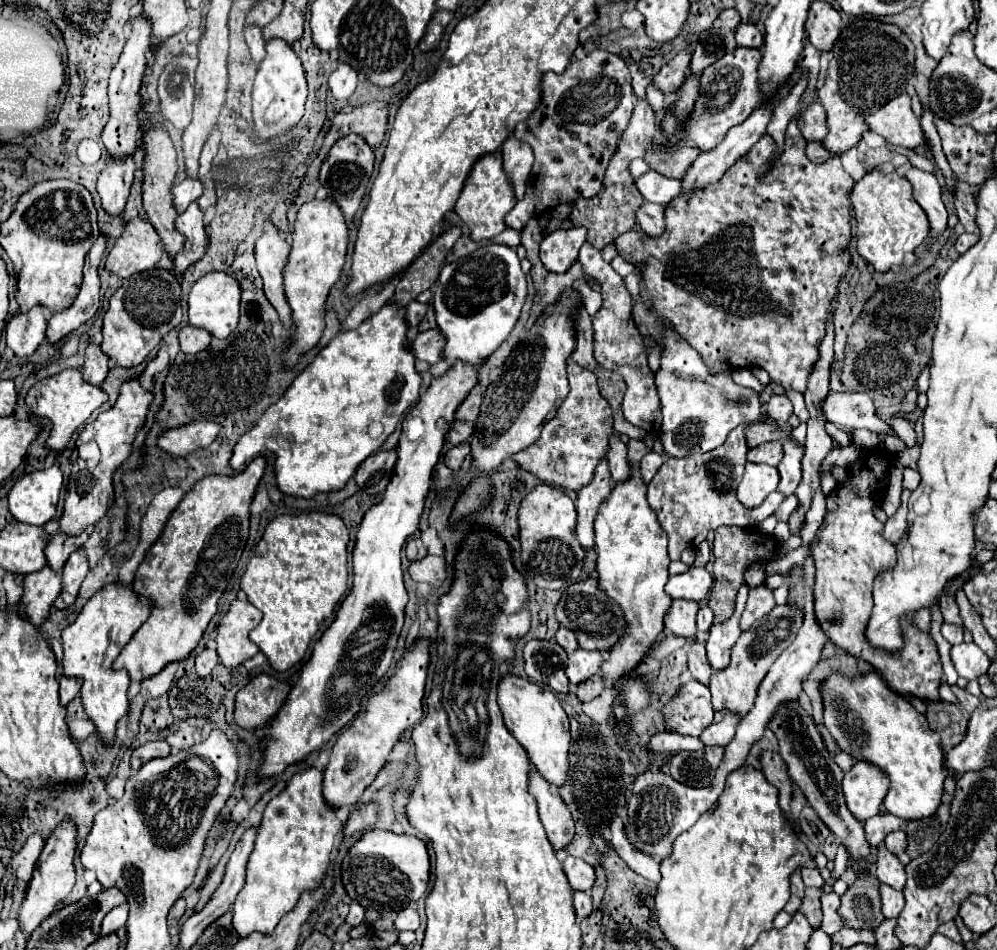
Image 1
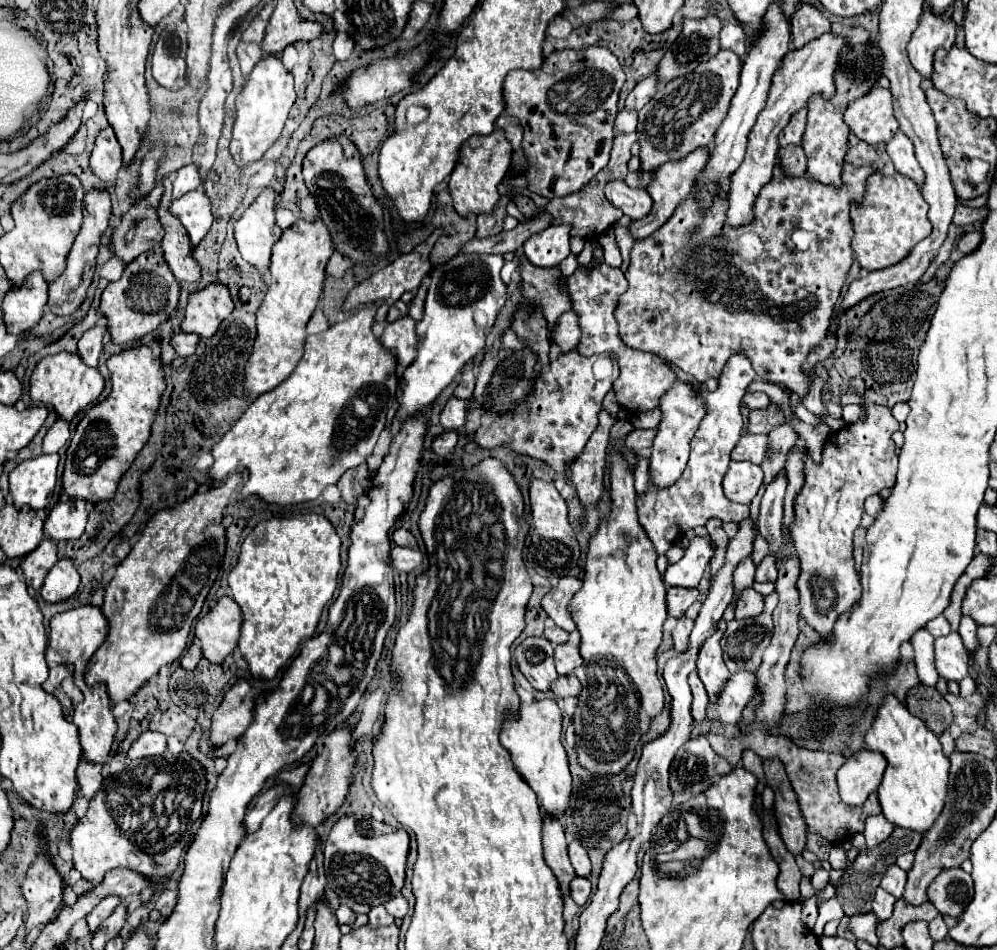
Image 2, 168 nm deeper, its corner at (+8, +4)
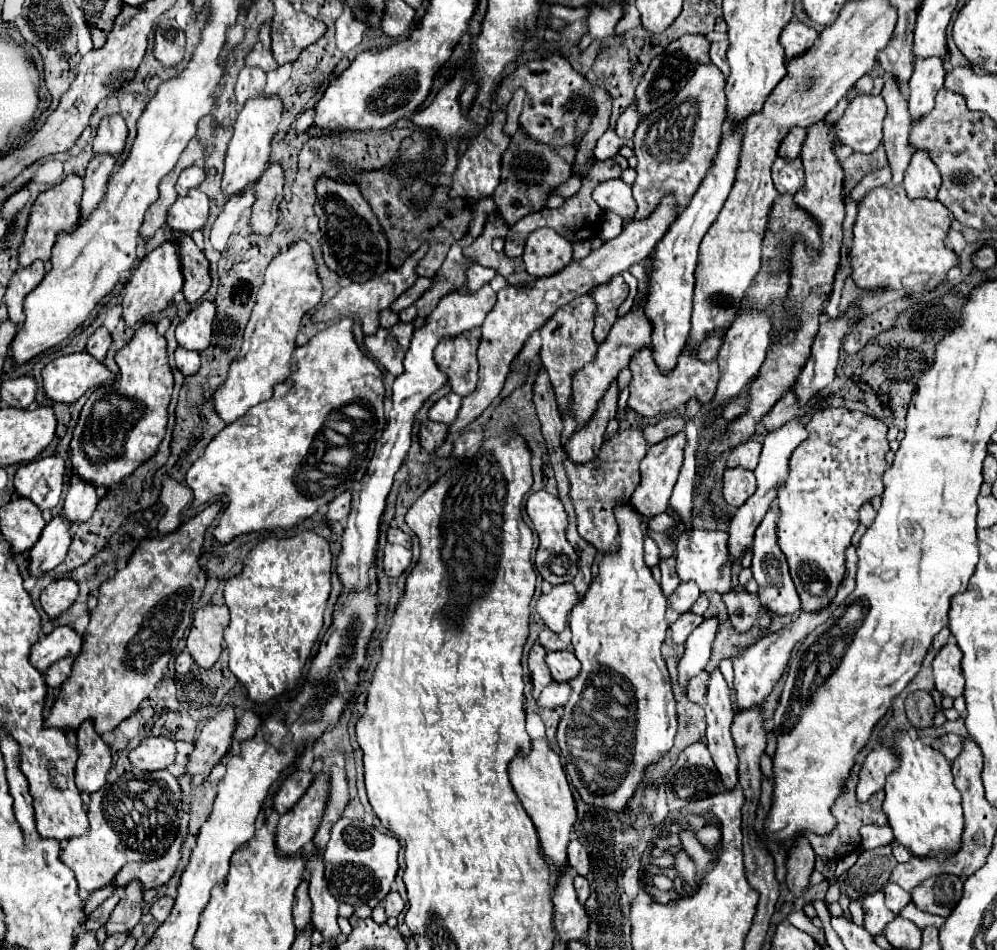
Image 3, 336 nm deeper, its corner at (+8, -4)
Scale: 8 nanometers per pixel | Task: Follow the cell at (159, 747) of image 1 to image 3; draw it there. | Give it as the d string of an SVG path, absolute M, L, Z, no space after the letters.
M147 737L131 753L129 761L141 771L167 769L175 761L175 745L167 737Z

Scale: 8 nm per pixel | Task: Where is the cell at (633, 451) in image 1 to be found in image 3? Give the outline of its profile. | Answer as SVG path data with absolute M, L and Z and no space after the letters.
M667 417L667 419L661 419L659 423L655 425L649 425L643 435L647 439L649 445L655 445L667 437L673 437L677 433L681 433L685 429L685 419L683 417Z

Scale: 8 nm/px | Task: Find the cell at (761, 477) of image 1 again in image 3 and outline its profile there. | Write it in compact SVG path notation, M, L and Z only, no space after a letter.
M733 467L723 473L723 497L727 505L741 507L755 493L755 475L749 469Z

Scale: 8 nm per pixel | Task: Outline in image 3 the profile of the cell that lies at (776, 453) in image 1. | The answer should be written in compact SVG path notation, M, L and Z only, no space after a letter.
M745 441L739 447L735 447L727 457L727 467L743 467L743 469L755 469L761 455L761 443L759 441Z

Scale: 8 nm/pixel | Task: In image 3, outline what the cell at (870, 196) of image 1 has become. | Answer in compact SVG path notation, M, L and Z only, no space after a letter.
M901 185L875 187L859 201L859 213L853 227L849 261L853 265L851 277L855 285L863 291L905 289L909 295L933 291L947 281L947 271L959 263L957 255L943 243L949 227L949 211L939 201L911 201Z

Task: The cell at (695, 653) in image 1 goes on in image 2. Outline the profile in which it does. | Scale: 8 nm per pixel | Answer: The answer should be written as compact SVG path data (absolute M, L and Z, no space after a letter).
M687 617L679 619L677 625L675 625L675 629L673 629L673 647L675 647L675 651L677 651L679 655L685 653L687 647L689 647L691 629L693 629L693 621L687 619Z

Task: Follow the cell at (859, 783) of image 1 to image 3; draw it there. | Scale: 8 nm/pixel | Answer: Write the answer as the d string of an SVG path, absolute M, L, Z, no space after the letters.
M887 745L879 749L873 749L859 771L859 783L857 783L857 799L867 801L875 791L883 789L887 775L891 775L899 767L899 757L895 751Z

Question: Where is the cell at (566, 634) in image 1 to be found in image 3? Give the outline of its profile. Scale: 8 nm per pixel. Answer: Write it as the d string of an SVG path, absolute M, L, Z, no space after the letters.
M543 629L541 635L539 635L539 643L547 649L547 651L559 651L559 649L567 649L567 643L565 643L565 637L549 631L549 629Z

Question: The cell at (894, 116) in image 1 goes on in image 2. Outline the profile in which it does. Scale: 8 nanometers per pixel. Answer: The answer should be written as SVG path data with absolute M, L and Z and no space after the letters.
M873 87L863 99L853 101L845 111L845 123L869 145L887 143L899 129L893 113L893 95L889 89Z

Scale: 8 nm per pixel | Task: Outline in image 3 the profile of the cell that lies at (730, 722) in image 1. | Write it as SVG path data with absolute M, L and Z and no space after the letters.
M849 547L849 549L847 549L847 573L845 573L845 579L843 579L843 583L839 585L837 595L835 595L835 599L833 599L833 603L831 603L829 607L819 609L819 611L811 611L811 613L809 613L809 611L801 611L799 617L797 617L793 623L789 623L783 631L779 631L779 633L775 633L775 635L769 635L767 639L761 639L759 643L755 643L755 647L749 647L747 651L743 651L739 657L733 659L735 691L737 691L737 703L739 703L741 709L749 709L751 705L761 703L761 701L771 693L773 685L777 683L777 679L781 677L781 673L783 673L785 667L787 667L787 661L789 661L789 657L791 657L791 651L793 651L795 643L801 641L801 639L805 639L817 625L825 623L827 617L835 611L835 607L837 607L839 603L843 603L845 597L853 591L853 587L855 587L855 571L857 571L857 553L855 553L855 547Z

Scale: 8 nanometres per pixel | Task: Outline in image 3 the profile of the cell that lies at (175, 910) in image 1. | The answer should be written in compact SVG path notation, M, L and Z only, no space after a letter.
M157 897L157 899L153 901L149 913L151 913L159 923L163 923L163 921L169 917L171 909L173 909L173 899L171 899L171 897Z

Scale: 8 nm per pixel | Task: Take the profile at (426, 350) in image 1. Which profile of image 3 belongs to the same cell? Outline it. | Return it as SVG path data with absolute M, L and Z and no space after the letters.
M395 323L395 325L389 327L389 329L379 329L375 335L367 335L367 337L363 339L363 343L365 343L369 355L371 355L375 361L379 361L389 373L393 373L393 375L397 377L397 375L403 373L403 357L405 357L407 349L409 349L411 337L413 337L413 323Z

